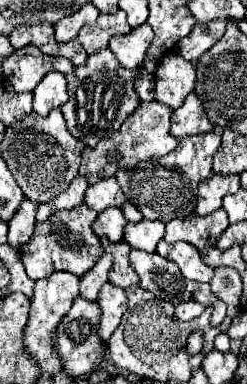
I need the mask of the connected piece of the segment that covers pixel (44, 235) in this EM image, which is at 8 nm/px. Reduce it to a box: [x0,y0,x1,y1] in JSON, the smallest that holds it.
[20,203,104,279]

